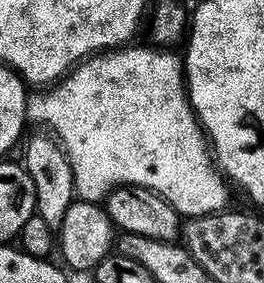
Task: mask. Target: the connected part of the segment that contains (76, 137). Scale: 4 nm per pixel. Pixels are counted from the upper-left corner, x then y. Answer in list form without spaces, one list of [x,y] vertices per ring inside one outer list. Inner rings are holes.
[[[125,45],[117,47],[115,51],[102,51],[99,55],[89,55],[87,59],[77,63],[59,83],[51,84],[47,89],[33,90],[28,96],[27,122],[29,124],[41,123],[44,126],[41,128],[47,129],[58,140],[60,146],[67,153],[72,166],[77,196],[85,203],[100,203],[107,200],[109,193],[116,187],[145,187],[162,196],[181,217],[212,215],[215,211],[225,210],[229,206],[228,191],[230,192],[230,187],[220,168],[216,166],[208,137],[200,128],[200,123],[196,120],[196,115],[188,104],[188,93],[184,82],[184,64],[181,56],[175,50],[161,49],[155,45],[136,46]]]

